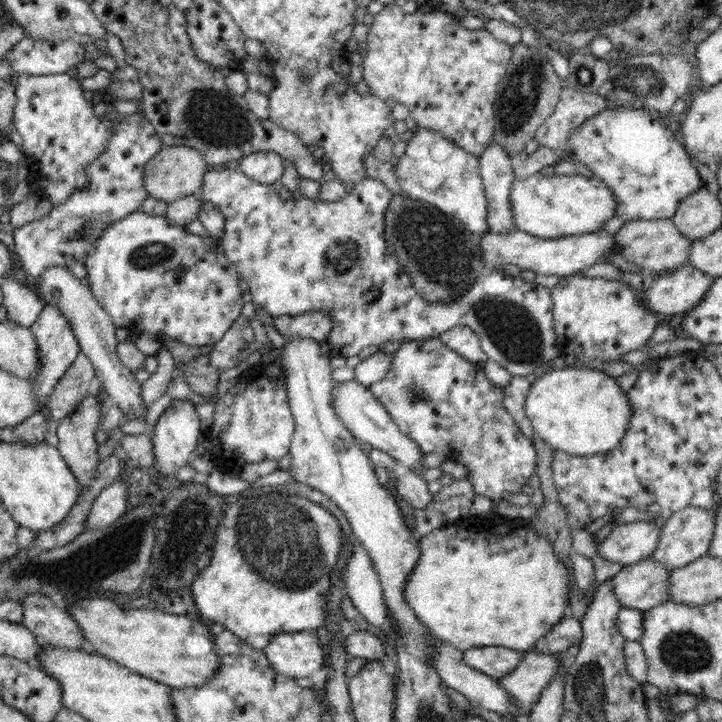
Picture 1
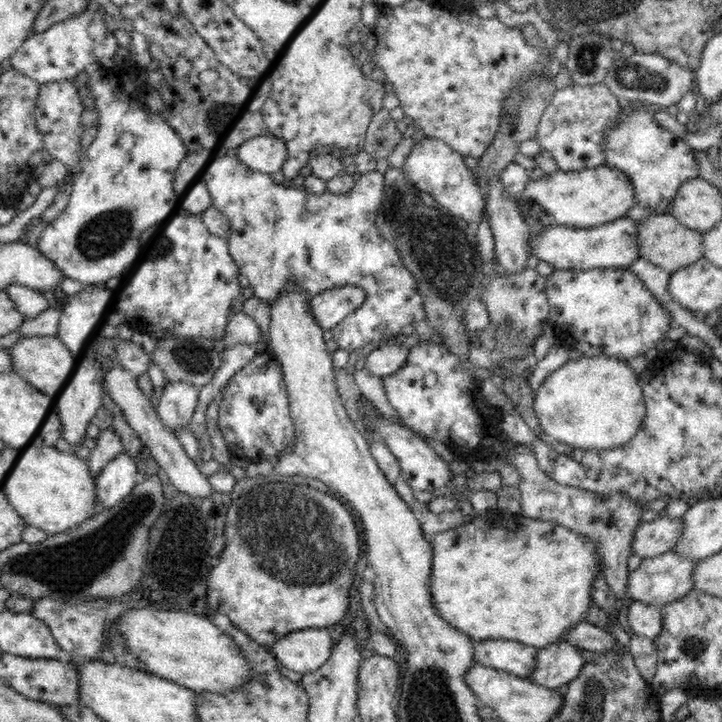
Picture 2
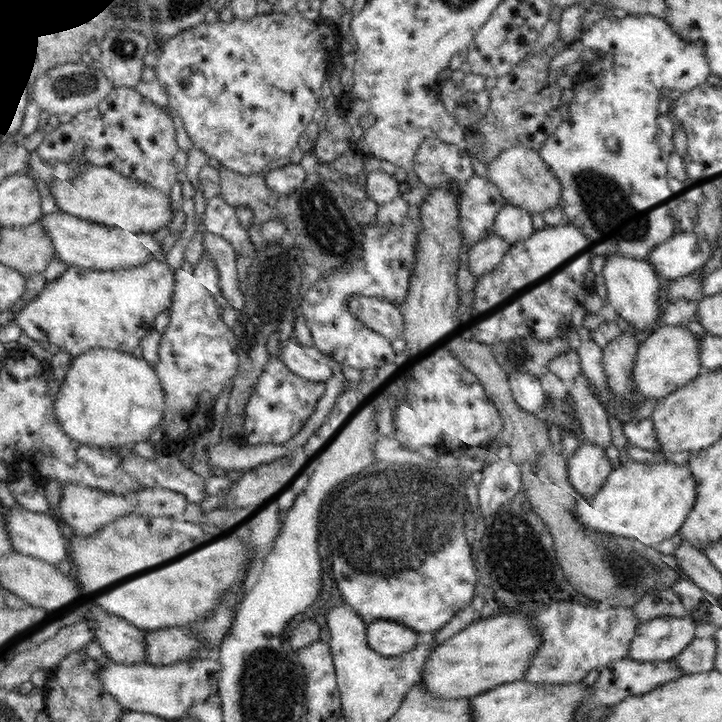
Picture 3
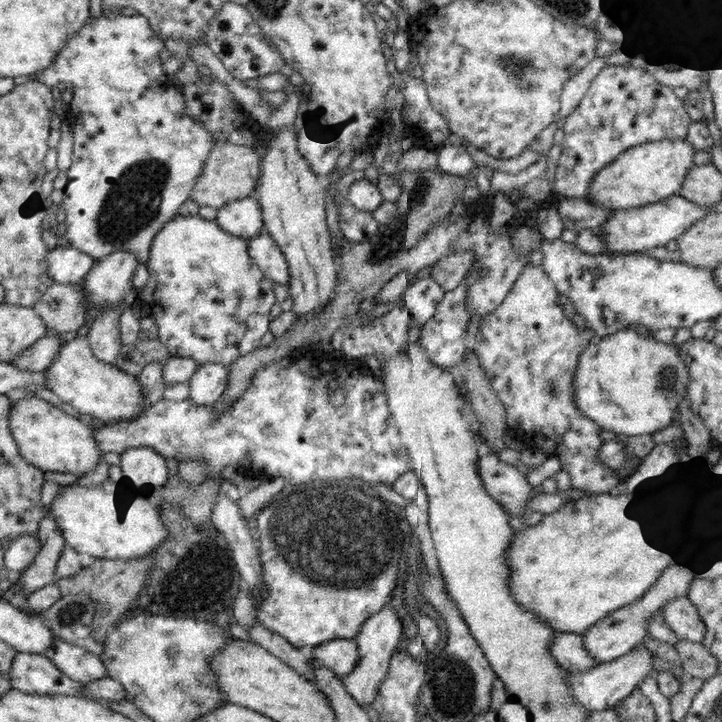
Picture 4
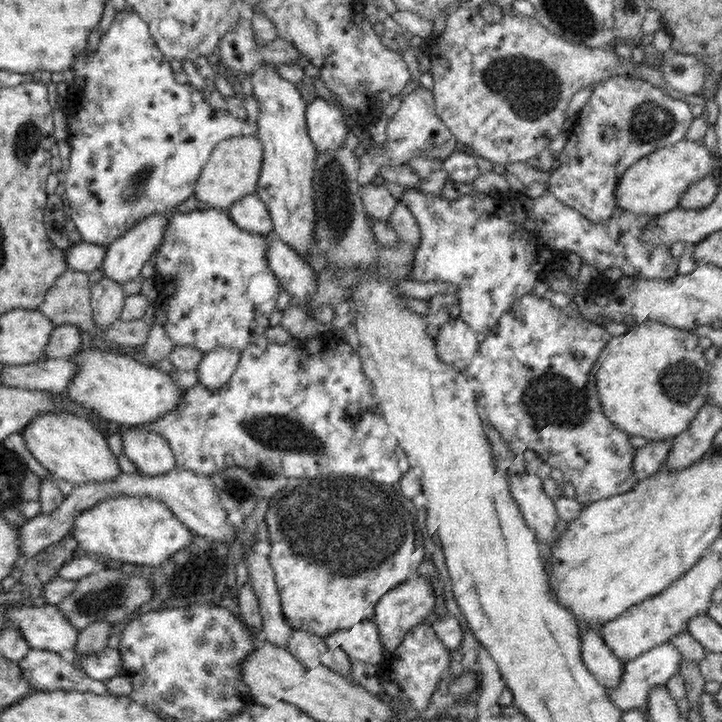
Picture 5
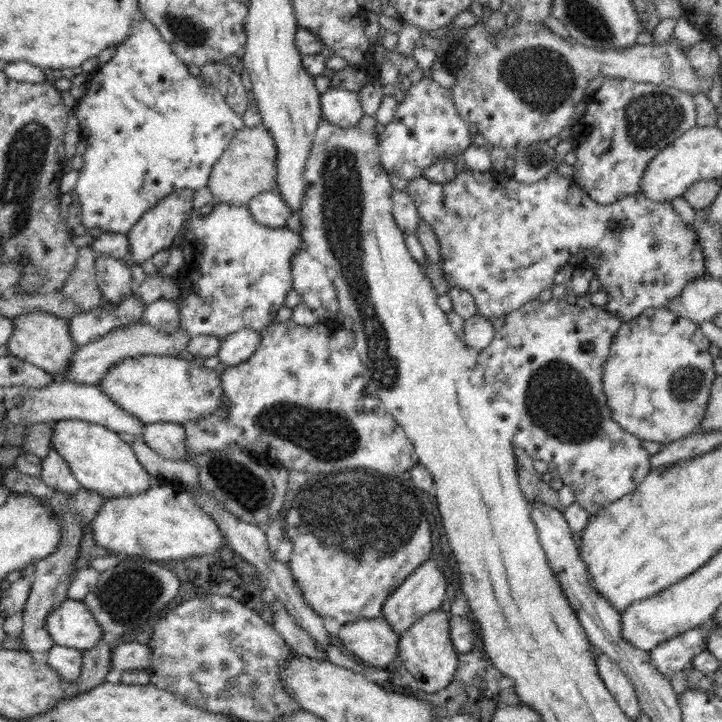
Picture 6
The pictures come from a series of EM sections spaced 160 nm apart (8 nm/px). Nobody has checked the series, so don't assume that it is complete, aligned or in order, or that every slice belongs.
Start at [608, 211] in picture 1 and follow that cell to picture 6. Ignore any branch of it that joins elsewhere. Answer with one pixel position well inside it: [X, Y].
[702, 153]

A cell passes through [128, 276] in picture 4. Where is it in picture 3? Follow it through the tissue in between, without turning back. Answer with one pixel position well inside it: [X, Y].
[632, 287]

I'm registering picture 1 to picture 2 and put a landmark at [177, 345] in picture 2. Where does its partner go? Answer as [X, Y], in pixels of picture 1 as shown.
[187, 353]

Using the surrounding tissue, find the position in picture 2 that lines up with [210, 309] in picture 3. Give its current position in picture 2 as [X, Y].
[503, 304]

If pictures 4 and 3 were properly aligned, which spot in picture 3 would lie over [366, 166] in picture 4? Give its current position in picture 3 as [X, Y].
[366, 167]

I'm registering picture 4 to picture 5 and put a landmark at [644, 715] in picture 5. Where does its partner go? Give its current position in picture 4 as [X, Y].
[640, 711]

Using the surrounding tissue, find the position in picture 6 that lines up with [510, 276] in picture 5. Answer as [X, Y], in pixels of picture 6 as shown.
[514, 271]

